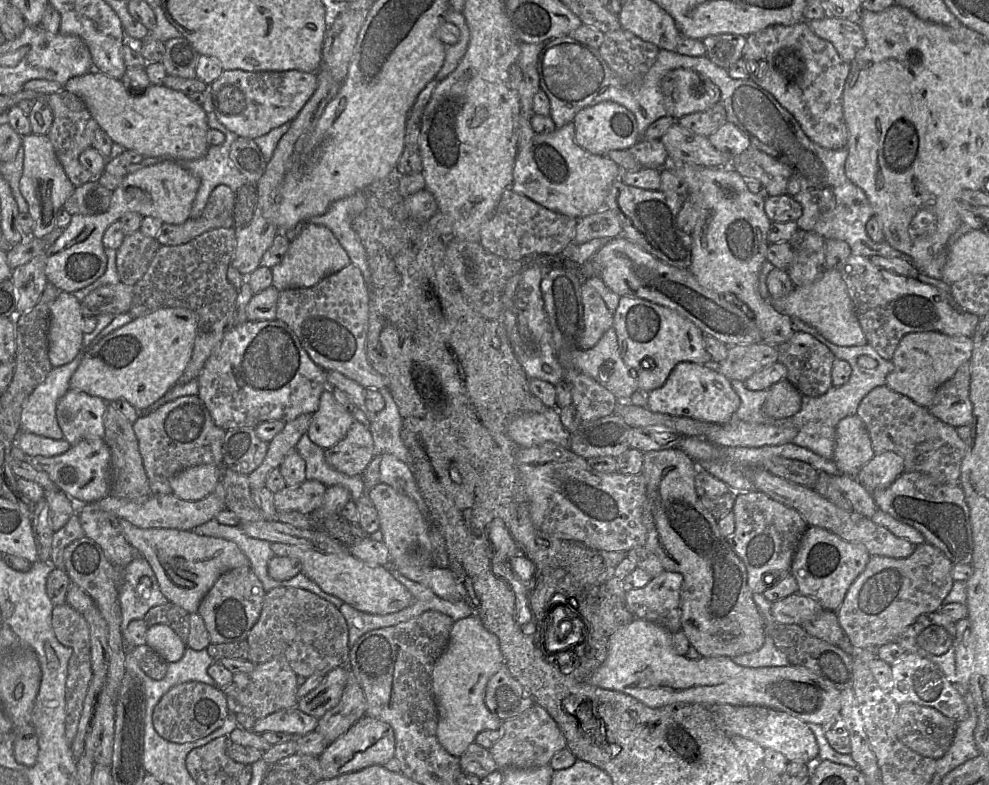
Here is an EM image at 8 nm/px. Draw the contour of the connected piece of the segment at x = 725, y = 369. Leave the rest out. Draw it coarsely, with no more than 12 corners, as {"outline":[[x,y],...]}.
{"outline":[[728,347],[714,366],[728,380],[744,382],[778,362],[776,347]]}

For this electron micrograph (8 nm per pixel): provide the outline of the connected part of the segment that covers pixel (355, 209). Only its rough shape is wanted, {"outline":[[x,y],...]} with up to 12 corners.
{"outline":[[364,192],[334,202],[302,222],[329,229],[351,264],[370,282],[366,249],[353,220],[366,209]]}

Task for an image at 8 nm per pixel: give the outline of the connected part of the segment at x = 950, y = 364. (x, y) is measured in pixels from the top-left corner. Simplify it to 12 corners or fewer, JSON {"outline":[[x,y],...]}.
{"outline":[[906,334],[885,386],[929,409],[972,338]]}

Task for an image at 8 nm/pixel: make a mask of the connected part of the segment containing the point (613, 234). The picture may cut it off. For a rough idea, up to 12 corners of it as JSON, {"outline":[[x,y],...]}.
{"outline":[[606,206],[578,220],[573,241],[614,239],[623,233]]}

